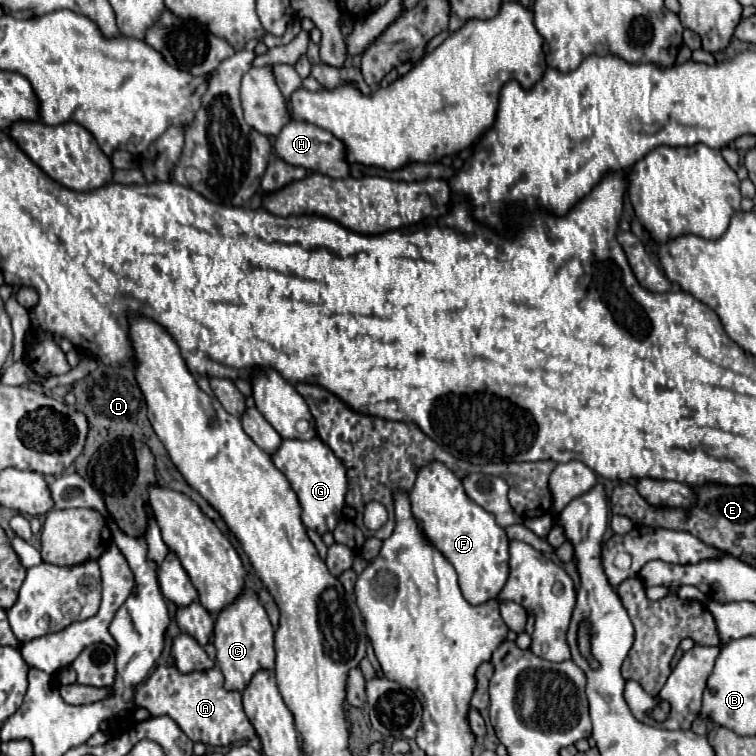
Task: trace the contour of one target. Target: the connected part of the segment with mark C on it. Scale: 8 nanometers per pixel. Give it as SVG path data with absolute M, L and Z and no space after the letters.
M246 589L230 607L218 613L214 627L214 645L216 663L224 673L224 687L228 691L242 693L258 671L274 669L274 627L270 625L264 607L258 603L256 593Z

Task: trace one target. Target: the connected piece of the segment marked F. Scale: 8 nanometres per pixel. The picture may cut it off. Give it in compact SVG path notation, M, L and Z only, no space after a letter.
M438 461L422 467L422 471L418 473L410 495L410 505L412 515L418 521L426 539L456 569L464 599L470 605L482 605L488 599L496 599L510 575L508 567L510 541L506 537L506 531L496 523L494 515L476 505L464 493L462 481Z

